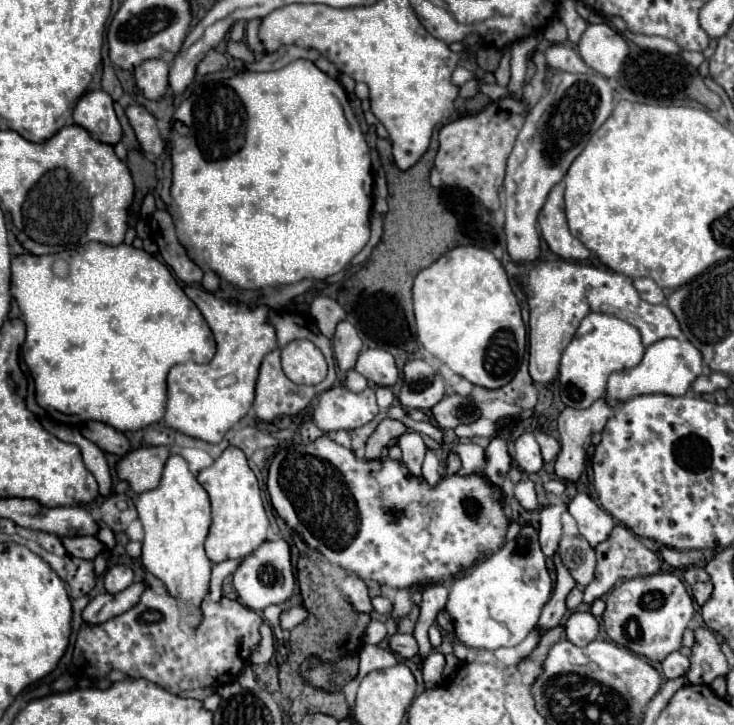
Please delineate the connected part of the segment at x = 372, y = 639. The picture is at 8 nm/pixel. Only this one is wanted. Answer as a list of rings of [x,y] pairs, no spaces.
[[[370,621],[368,625],[368,643],[380,643],[386,637],[386,627],[380,621]]]

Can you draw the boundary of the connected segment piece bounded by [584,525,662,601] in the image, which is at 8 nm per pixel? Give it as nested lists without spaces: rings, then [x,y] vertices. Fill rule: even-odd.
[[[616,525],[614,527],[614,531],[610,533],[610,539],[608,541],[604,541],[602,545],[598,545],[596,547],[596,559],[598,559],[598,565],[596,565],[596,573],[594,573],[594,579],[598,581],[598,589],[600,589],[600,595],[598,595],[598,591],[586,591],[586,595],[584,595],[584,601],[594,601],[596,597],[602,597],[602,595],[606,595],[606,593],[602,593],[602,591],[608,591],[608,587],[612,589],[618,581],[622,581],[622,579],[632,579],[632,577],[644,577],[644,575],[654,575],[654,573],[658,573],[658,569],[660,569],[660,565],[662,565],[662,561],[660,561],[660,557],[652,551],[652,549],[648,549],[634,533],[630,533],[630,529],[626,529],[626,527],[622,527],[622,525]]]

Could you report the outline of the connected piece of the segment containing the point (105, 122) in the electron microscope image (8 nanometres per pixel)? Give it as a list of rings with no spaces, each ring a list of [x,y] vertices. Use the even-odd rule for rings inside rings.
[[[104,91],[86,93],[74,109],[74,123],[84,127],[96,141],[116,145],[122,137],[122,127],[116,119],[112,97]]]

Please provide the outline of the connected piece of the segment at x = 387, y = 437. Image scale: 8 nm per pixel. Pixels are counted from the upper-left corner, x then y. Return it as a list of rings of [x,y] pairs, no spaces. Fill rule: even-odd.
[[[386,417],[376,429],[374,433],[368,437],[366,441],[366,459],[374,459],[374,457],[380,457],[382,449],[396,437],[400,437],[402,433],[406,433],[406,425],[398,419],[390,419]]]

